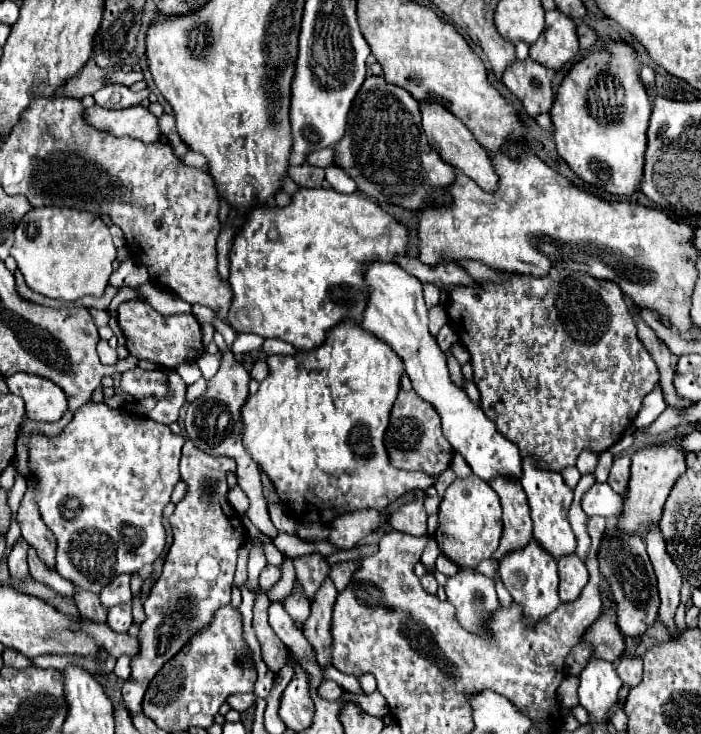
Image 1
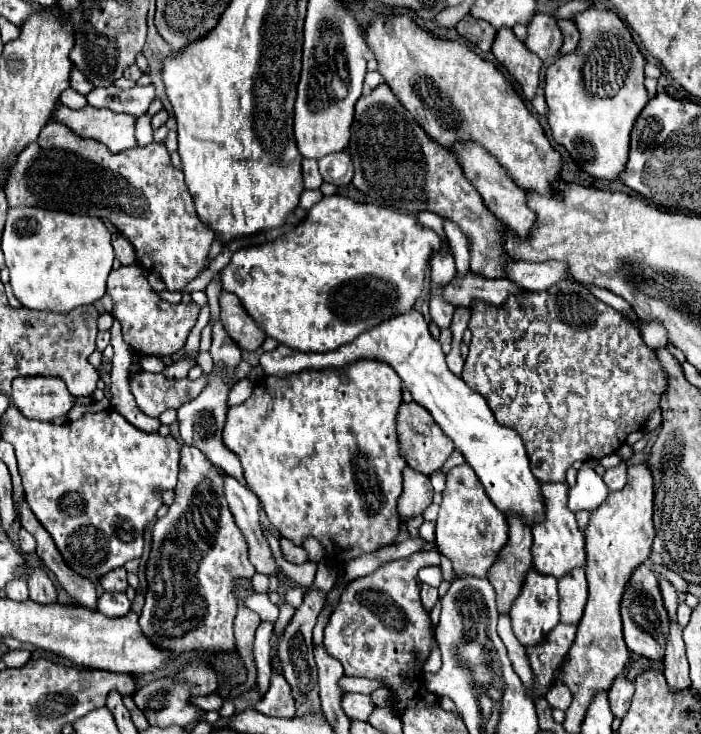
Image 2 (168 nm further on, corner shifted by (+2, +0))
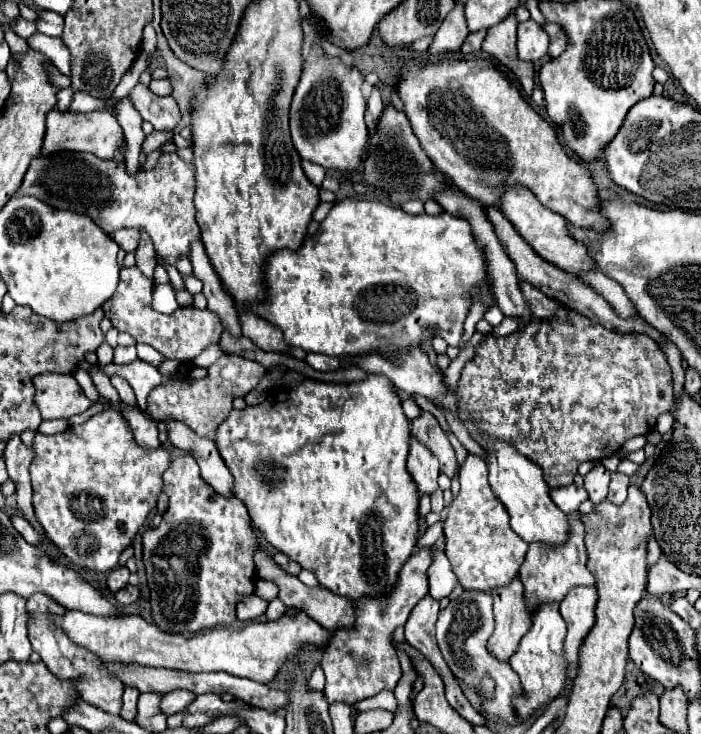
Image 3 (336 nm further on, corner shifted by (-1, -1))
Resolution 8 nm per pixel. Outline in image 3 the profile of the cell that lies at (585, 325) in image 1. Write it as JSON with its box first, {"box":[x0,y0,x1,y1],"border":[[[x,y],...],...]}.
{"box":[456,308,672,486],"border":[[[566,308],[566,312],[560,312],[556,318],[534,320],[528,326],[518,328],[510,336],[504,336],[504,338],[488,336],[476,348],[476,358],[464,366],[456,394],[458,394],[458,404],[460,404],[460,418],[462,418],[464,426],[468,428],[470,438],[504,438],[504,442],[512,442],[512,446],[516,446],[516,450],[520,450],[520,454],[524,454],[528,460],[532,460],[534,464],[538,464],[542,468],[544,480],[548,476],[552,486],[564,486],[566,478],[572,478],[576,474],[576,468],[580,462],[602,460],[610,454],[616,454],[626,440],[640,436],[640,434],[646,436],[654,430],[658,414],[668,412],[672,406],[672,370],[670,370],[670,364],[668,364],[664,352],[660,350],[660,346],[656,342],[652,342],[652,338],[648,338],[644,334],[634,334],[634,332],[624,334],[624,332],[608,330],[608,328],[584,318],[582,314],[576,314],[576,310]]]}

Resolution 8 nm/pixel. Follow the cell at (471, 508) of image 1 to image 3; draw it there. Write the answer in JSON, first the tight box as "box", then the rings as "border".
{"box":[444,454,528,590],"border":[[[468,454],[460,468],[460,492],[454,498],[444,522],[444,536],[444,554],[464,588],[488,590],[508,586],[524,562],[528,544],[510,528],[508,512],[492,492],[488,484],[488,468],[480,456]]]}

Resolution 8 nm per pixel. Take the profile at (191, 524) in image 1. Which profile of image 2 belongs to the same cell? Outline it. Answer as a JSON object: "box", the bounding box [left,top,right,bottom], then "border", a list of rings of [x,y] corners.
{"box":[139,445,255,667],"border":[[[183,445],[181,449],[181,471],[179,483],[175,487],[175,501],[169,507],[167,515],[153,525],[153,549],[147,561],[147,597],[145,607],[139,617],[143,635],[159,649],[169,651],[171,657],[165,661],[165,667],[175,665],[175,661],[189,651],[203,653],[225,653],[235,649],[233,637],[233,619],[237,613],[237,599],[233,595],[233,579],[251,577],[255,573],[249,563],[245,549],[245,537],[237,529],[233,515],[229,513],[225,501],[225,477],[223,469],[217,469],[207,457],[197,449]]]}

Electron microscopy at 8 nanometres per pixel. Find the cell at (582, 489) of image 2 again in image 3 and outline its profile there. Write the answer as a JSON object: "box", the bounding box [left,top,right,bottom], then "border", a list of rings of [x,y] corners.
{"box":[550,484,588,514],"border":[[[568,484],[568,486],[560,486],[560,488],[550,488],[550,498],[552,502],[566,514],[570,512],[578,512],[578,506],[588,498],[588,492],[580,486]]]}

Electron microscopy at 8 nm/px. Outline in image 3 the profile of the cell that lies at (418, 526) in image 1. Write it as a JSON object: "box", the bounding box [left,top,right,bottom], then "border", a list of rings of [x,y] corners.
{"box":[408,436,440,494],"border":[[[410,436],[410,454],[408,454],[408,472],[418,484],[420,494],[432,494],[438,484],[436,478],[440,474],[438,458],[416,438]]]}

